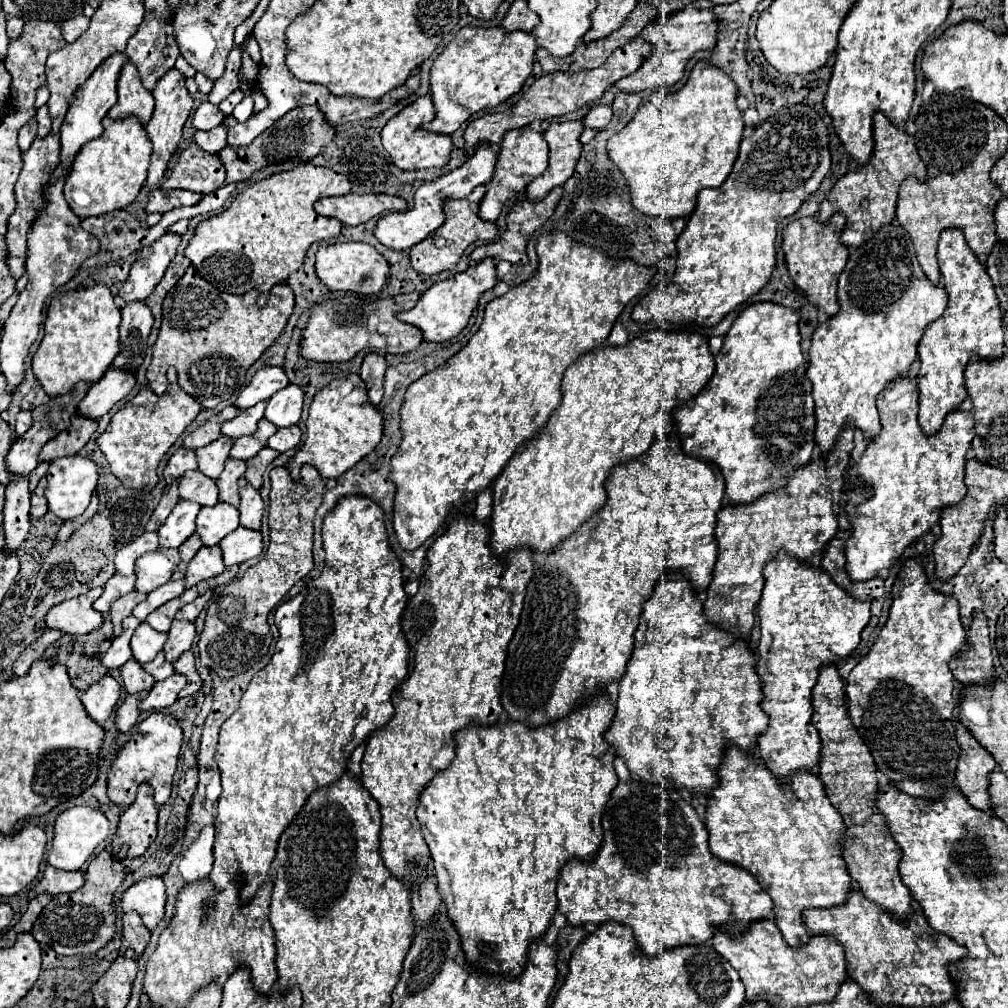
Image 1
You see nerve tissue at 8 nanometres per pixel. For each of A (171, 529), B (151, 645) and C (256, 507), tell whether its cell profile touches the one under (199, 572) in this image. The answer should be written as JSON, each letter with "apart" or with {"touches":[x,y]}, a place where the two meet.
{"A":"apart","B":"apart","C":"apart"}

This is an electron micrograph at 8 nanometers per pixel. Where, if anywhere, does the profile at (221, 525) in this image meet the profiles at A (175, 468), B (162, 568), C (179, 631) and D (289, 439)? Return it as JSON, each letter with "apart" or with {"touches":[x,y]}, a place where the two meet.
{"A":"apart","B":"apart","C":"apart","D":"apart"}

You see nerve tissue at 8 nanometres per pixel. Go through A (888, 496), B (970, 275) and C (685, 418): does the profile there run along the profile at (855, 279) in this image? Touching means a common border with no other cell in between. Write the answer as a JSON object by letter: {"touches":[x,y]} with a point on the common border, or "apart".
{"A":{"touches":[877,409]},"B":{"touches":[935,319]},"C":{"touches":[813,402]}}

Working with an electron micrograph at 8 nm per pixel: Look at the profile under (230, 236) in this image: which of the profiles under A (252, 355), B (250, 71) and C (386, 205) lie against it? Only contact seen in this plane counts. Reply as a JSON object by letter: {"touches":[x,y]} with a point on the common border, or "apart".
{"A":{"touches":[217,287]},"B":"apart","C":{"touches":[328,216]}}

